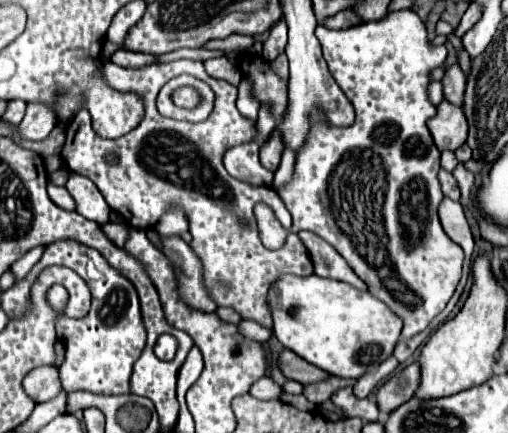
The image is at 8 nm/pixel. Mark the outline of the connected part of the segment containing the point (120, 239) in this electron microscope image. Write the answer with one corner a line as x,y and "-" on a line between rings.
108,222
102,226
104,234
116,244
116,246
124,246
126,244
126,238
128,238
128,228
126,224
118,224
118,222

